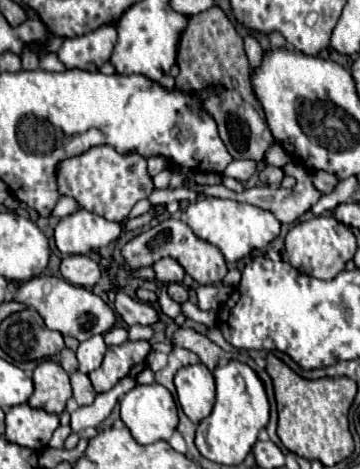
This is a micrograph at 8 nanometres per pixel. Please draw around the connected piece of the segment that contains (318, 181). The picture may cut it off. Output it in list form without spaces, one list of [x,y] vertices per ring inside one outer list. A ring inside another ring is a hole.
[[[315,171],[313,173],[313,185],[323,193],[331,193],[337,183],[339,183],[339,179],[333,173],[327,173],[327,171]]]

